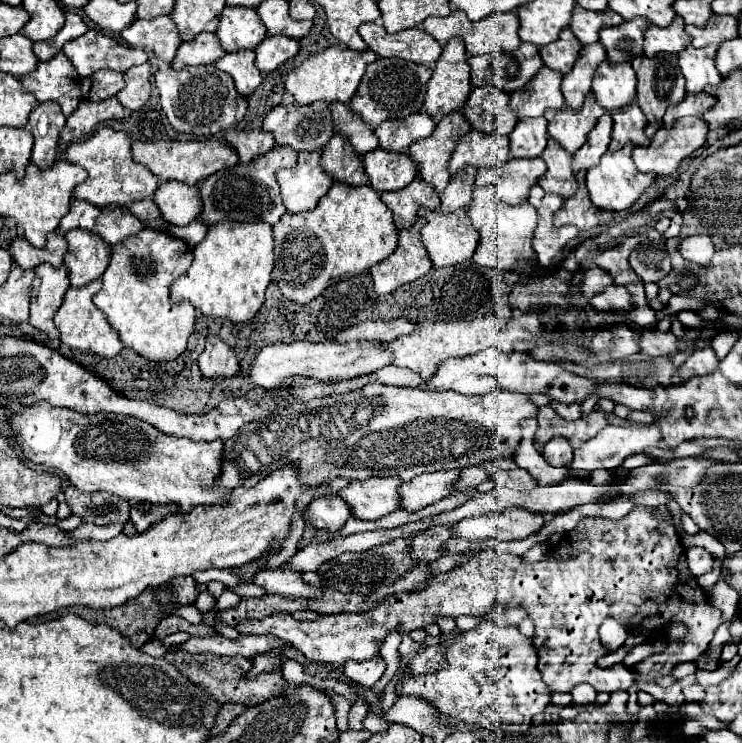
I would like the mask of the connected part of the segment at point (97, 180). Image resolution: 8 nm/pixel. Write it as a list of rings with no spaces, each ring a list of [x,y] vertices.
[[[112,127],[98,129],[90,139],[72,143],[66,151],[66,159],[88,171],[88,179],[76,187],[76,199],[84,199],[96,207],[106,205],[130,205],[134,201],[152,197],[158,189],[158,177],[146,167],[132,161],[130,137],[124,131],[114,131]]]

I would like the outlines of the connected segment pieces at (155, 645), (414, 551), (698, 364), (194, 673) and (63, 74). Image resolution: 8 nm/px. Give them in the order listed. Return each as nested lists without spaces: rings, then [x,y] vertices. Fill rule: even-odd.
[[[154,637],[152,641],[148,641],[148,643],[146,643],[144,647],[140,647],[140,649],[146,651],[148,655],[152,655],[152,657],[162,657],[162,655],[168,651],[168,649],[162,645],[162,641],[156,639],[156,637]]]
[[[430,527],[428,531],[414,535],[410,541],[410,557],[414,563],[422,563],[422,561],[434,561],[438,559],[442,553],[438,551],[442,547],[442,543],[446,543],[450,539],[450,527]]]
[[[712,347],[706,349],[696,349],[678,369],[678,377],[680,379],[690,379],[692,375],[704,375],[704,373],[712,373],[714,367],[718,367],[718,359],[712,351]]]
[[[178,649],[178,651],[168,651],[164,655],[164,659],[168,663],[176,665],[182,671],[182,675],[186,675],[190,681],[194,681],[194,685],[198,683],[198,687],[206,689],[218,703],[242,703],[246,707],[258,705],[272,697],[284,695],[286,685],[288,685],[282,671],[270,671],[270,673],[256,675],[254,681],[246,679],[246,675],[250,673],[250,667],[252,667],[252,659],[242,657],[242,655],[234,655],[234,657],[220,657],[220,655],[212,655],[212,653],[192,655],[188,651]]]
[[[62,51],[50,61],[40,61],[32,73],[20,79],[20,83],[22,91],[32,93],[38,103],[56,101],[66,117],[72,115],[82,101],[82,77],[74,71],[74,65]]]

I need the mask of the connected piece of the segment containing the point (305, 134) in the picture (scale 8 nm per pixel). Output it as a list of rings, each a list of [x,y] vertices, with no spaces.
[[[324,101],[310,105],[278,105],[266,117],[262,129],[274,133],[276,145],[290,145],[294,151],[316,151],[322,149],[334,135],[334,123],[330,109]]]

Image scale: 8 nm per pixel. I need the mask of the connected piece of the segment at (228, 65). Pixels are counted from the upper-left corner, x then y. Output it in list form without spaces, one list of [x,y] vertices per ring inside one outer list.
[[[250,49],[226,53],[214,65],[220,71],[226,71],[234,79],[236,91],[240,95],[250,95],[262,83],[262,73],[254,65],[254,51],[250,51]]]

